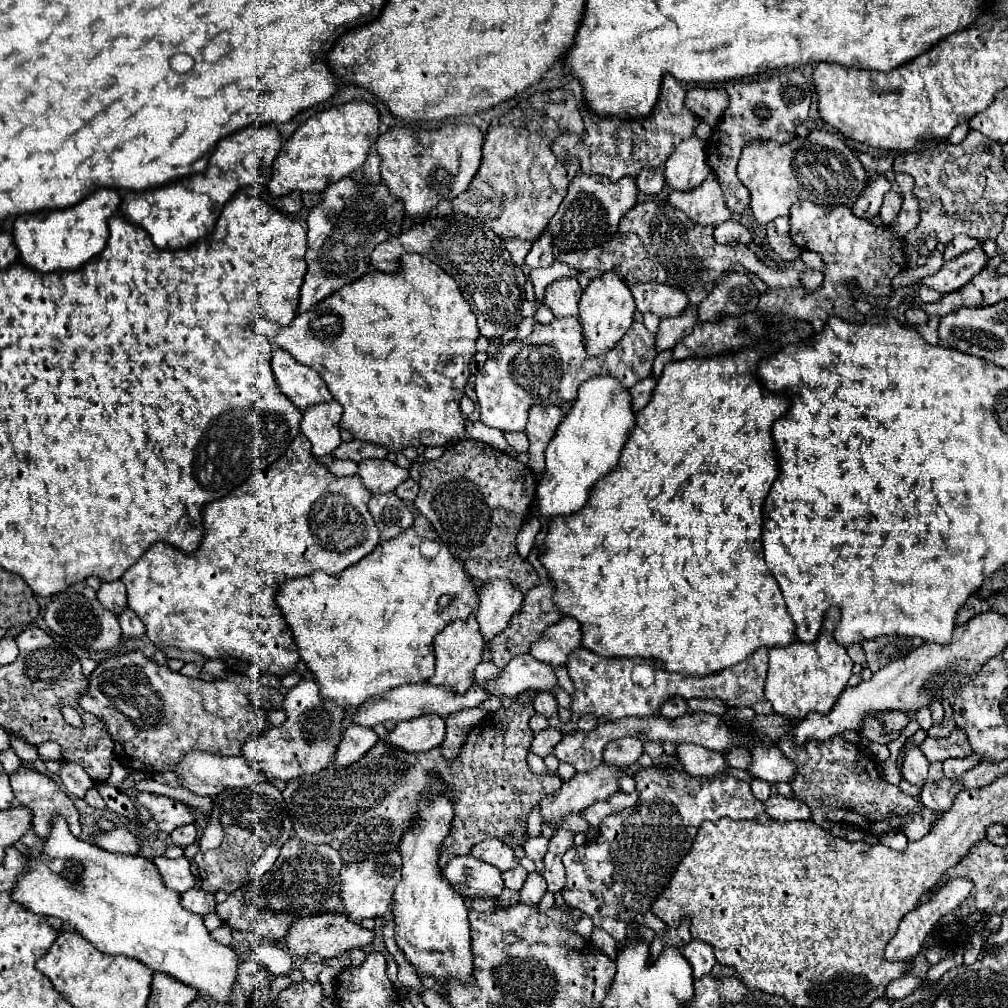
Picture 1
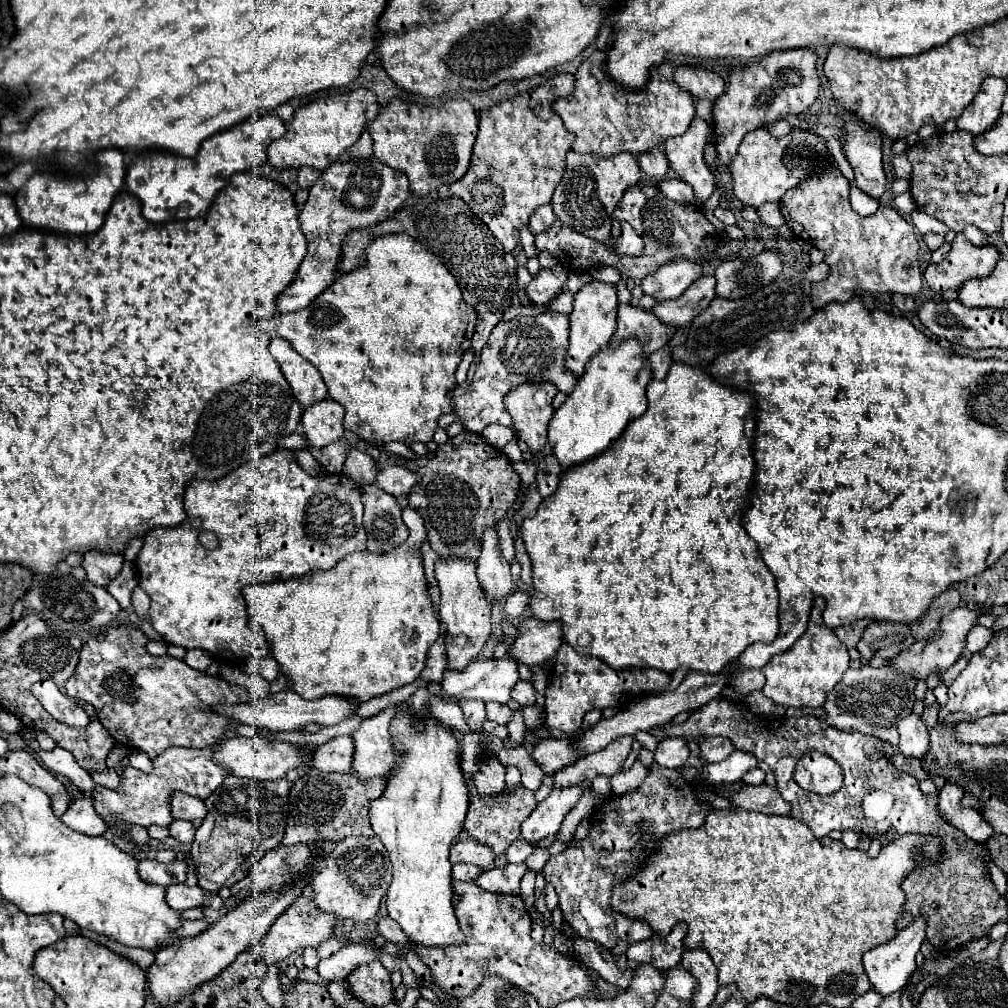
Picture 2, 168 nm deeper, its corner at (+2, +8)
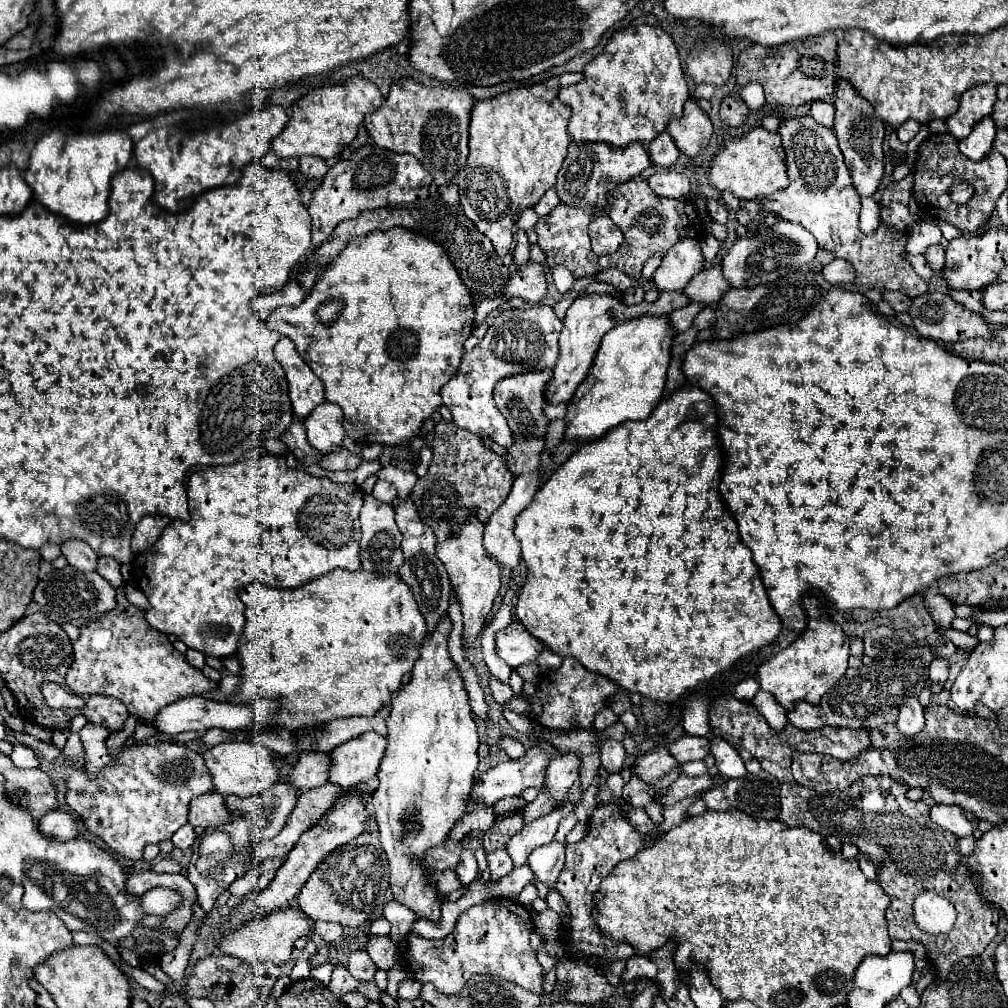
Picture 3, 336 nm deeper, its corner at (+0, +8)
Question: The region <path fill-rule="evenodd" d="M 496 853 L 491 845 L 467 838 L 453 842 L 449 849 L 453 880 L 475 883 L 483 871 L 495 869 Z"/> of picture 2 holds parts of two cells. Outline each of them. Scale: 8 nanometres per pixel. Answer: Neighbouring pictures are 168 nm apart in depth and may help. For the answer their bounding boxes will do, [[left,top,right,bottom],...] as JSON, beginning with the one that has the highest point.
[[449,838,496,871],[452,863,483,883]]

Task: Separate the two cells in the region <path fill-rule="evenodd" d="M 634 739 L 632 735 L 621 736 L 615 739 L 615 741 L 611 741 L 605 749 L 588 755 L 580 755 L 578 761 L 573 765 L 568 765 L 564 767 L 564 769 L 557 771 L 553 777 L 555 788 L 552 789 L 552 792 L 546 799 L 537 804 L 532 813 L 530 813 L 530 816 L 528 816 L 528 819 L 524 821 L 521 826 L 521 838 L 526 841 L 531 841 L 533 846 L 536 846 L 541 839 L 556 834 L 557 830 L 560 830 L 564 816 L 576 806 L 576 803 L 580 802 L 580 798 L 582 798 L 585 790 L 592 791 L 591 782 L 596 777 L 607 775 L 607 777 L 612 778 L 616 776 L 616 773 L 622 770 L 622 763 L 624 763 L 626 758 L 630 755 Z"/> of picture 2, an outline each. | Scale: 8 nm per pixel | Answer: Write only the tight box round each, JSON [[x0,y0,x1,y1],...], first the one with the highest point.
[[554,735,634,787],[521,780,592,846]]

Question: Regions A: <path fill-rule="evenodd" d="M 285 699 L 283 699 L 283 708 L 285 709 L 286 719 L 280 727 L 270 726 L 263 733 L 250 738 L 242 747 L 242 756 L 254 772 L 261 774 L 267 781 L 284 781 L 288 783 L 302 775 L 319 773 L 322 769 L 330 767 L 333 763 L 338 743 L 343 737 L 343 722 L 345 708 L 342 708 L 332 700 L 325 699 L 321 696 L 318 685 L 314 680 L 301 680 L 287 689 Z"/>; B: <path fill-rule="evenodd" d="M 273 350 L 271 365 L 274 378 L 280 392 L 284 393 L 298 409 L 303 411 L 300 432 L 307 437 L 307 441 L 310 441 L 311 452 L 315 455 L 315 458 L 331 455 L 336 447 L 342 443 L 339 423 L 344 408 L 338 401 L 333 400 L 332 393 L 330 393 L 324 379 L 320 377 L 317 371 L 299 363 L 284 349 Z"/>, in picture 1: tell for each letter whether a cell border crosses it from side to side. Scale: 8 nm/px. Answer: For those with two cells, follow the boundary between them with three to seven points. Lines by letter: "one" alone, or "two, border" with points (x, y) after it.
A: one
B: two, border (332, 400), (312, 404), (303, 411)

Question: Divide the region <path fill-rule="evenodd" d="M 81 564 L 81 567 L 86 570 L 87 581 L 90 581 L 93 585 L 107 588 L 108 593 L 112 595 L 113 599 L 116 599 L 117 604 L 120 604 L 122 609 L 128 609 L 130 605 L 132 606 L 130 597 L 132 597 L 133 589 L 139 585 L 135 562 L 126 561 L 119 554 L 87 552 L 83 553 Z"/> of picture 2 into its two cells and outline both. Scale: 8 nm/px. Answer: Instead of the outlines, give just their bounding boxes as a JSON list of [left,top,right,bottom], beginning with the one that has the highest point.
[[81,552,124,588],[107,560,139,609]]

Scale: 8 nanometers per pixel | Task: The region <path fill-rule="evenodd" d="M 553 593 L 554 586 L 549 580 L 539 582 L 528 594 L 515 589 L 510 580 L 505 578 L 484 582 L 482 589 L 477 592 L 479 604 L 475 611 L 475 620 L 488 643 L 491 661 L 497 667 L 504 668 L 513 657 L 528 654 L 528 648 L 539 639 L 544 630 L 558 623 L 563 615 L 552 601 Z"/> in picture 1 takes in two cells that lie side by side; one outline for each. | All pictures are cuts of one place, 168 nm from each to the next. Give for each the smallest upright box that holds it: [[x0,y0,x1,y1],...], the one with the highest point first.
[[475,578,525,643],[488,580,563,668]]

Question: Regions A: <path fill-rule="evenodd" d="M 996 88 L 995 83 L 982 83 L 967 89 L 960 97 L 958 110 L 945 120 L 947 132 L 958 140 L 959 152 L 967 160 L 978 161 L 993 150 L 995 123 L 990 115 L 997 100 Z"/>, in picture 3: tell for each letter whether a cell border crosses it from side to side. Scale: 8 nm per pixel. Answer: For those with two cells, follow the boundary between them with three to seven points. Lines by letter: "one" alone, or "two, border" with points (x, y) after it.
A: two, border (989, 116), (983, 116), (973, 125), (965, 137), (958, 140)

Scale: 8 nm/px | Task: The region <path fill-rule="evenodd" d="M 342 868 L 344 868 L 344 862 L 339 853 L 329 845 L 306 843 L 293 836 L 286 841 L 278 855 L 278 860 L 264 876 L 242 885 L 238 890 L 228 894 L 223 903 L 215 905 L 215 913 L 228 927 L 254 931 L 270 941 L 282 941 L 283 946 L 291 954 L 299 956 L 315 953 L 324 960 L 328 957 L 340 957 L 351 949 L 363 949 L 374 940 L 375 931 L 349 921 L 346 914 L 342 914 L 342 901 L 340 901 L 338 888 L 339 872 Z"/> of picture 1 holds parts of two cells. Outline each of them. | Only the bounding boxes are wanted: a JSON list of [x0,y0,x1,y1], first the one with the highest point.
[[215,836,342,941],[282,912,375,960]]

